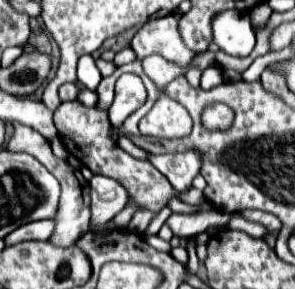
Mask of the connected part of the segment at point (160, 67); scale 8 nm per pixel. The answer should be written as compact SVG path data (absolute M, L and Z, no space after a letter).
M149 55L149 57L143 61L143 69L145 69L145 73L149 75L149 79L151 79L159 89L163 89L163 87L165 87L169 81L173 81L175 77L187 73L187 69L179 69L177 65L173 65L171 61L163 59L161 55Z

